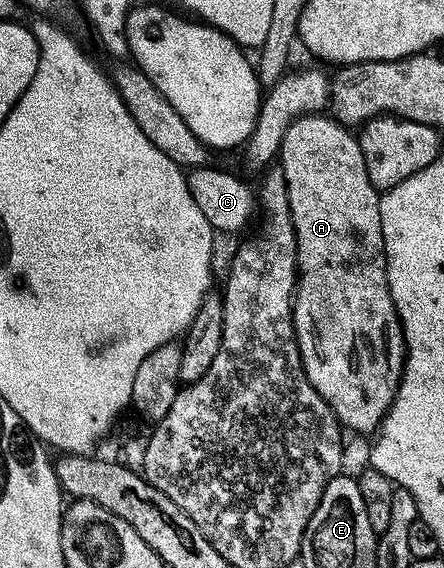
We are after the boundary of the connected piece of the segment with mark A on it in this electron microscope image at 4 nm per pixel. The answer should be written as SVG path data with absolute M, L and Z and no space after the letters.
M318 112L296 118L291 124L291 128L287 128L287 132L283 136L279 155L279 167L286 178L290 218L294 224L294 236L297 237L297 285L296 295L293 299L294 332L297 334L301 363L315 388L315 392L319 392L319 396L323 396L323 400L333 409L333 414L346 431L358 430L361 434L370 433L369 435L372 435L380 427L385 415L389 413L401 383L401 375L405 373L405 329L401 327L397 309L391 300L391 288L385 267L383 224L379 212L381 194L373 185L371 176L367 176L367 164L363 160L363 148L358 135L350 127L338 122L336 118L332 116L324 118L323 115L324 113Z

